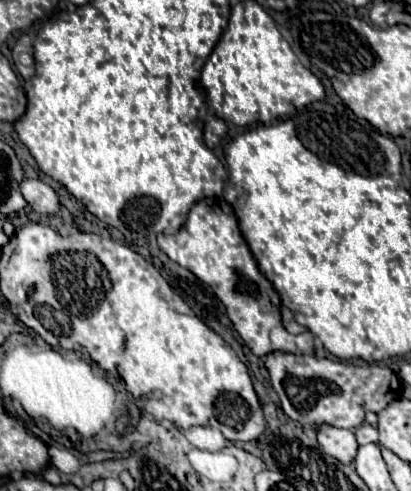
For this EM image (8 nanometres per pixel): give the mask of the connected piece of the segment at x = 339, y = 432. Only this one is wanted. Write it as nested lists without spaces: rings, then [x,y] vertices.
[[[319,424],[319,426],[315,426],[315,434],[317,434],[317,442],[325,454],[337,458],[343,464],[353,462],[359,444],[351,430],[335,428],[329,424]]]

